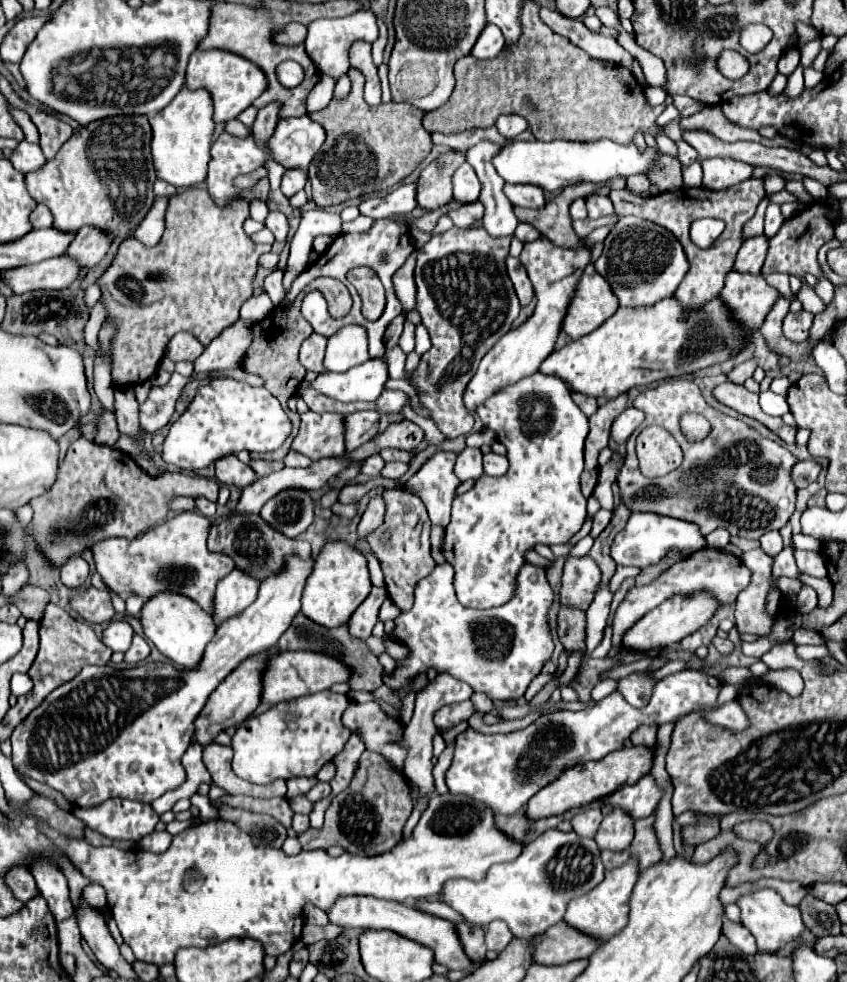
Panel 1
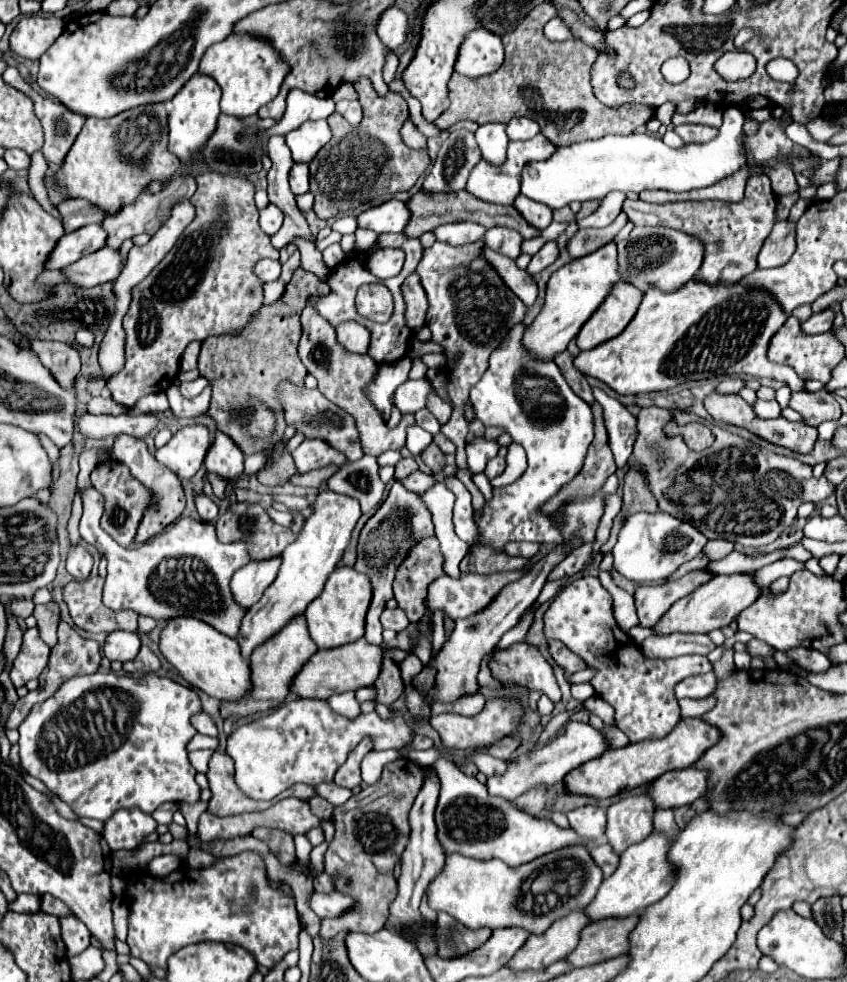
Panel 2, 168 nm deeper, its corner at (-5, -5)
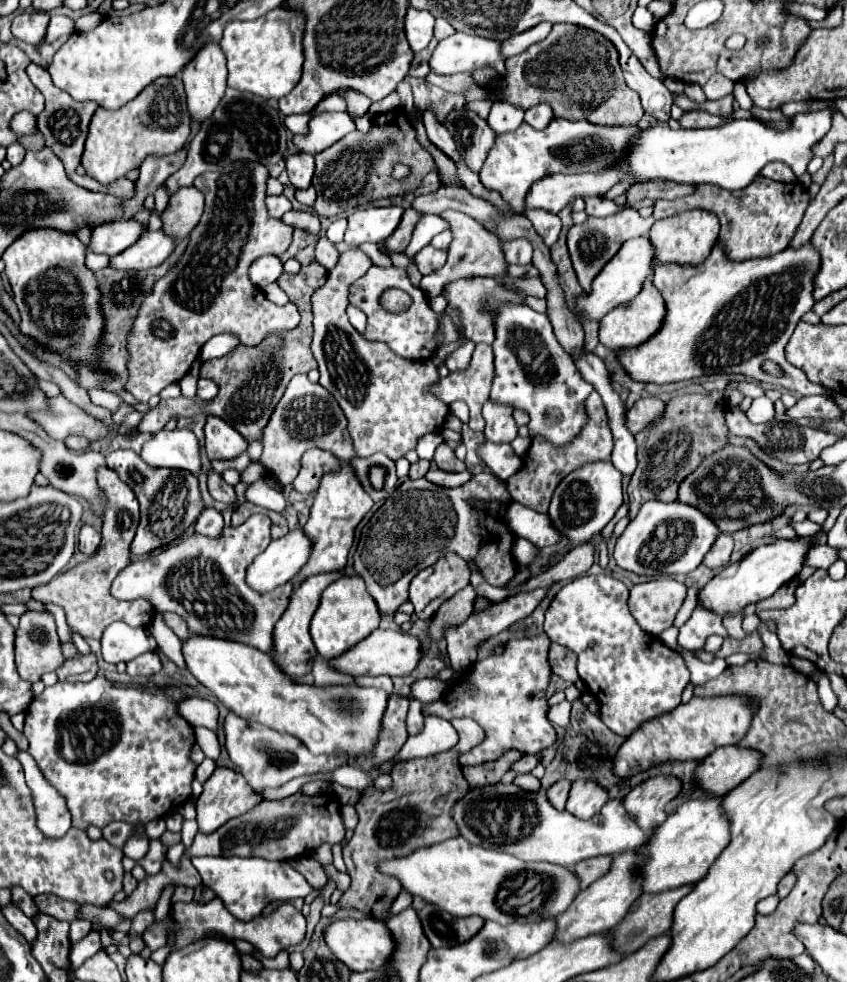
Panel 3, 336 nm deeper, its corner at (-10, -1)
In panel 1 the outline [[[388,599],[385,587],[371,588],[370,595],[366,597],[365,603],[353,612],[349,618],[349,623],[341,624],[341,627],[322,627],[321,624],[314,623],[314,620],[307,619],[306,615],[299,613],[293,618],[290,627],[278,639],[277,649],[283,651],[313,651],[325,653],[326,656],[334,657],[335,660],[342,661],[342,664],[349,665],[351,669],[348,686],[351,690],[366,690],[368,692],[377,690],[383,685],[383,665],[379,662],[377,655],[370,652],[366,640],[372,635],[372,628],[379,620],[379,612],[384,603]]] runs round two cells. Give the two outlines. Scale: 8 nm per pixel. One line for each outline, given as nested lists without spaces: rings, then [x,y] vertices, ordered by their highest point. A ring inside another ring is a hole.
[[[385,587],[371,588],[370,595],[366,597],[365,603],[353,612],[349,618],[349,632],[354,638],[366,641],[372,635],[372,628],[379,620],[379,612],[388,599]]]
[[[299,613],[293,618],[290,627],[278,639],[278,651],[313,651],[325,653],[326,656],[334,657],[335,660],[342,661],[342,664],[349,665],[351,669],[348,686],[351,690],[366,690],[368,692],[377,690],[383,685],[383,665],[379,662],[377,655],[370,652],[364,640],[354,638],[349,632],[349,623],[341,624],[341,627],[322,627],[321,624],[314,623],[314,620],[307,619],[306,615]]]

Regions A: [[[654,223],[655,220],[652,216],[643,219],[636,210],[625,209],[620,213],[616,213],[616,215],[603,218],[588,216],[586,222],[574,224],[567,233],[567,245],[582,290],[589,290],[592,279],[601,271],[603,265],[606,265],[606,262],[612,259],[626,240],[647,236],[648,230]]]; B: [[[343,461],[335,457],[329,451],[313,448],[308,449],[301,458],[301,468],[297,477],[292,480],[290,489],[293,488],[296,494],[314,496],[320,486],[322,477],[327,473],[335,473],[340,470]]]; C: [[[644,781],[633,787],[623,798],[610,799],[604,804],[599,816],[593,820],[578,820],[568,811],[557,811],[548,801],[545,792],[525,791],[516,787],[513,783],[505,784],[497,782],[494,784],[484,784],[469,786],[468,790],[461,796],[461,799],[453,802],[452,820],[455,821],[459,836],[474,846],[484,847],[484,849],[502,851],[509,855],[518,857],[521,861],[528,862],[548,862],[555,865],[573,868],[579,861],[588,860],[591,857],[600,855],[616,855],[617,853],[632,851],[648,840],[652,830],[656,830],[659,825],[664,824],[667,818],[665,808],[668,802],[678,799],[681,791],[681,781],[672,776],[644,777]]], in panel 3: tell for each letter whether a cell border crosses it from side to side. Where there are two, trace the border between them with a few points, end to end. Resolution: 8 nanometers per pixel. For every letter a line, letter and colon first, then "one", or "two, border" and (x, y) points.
A: one
B: one
C: two, border (622, 798), (621, 803), (624, 811), (641, 830), (649, 833)

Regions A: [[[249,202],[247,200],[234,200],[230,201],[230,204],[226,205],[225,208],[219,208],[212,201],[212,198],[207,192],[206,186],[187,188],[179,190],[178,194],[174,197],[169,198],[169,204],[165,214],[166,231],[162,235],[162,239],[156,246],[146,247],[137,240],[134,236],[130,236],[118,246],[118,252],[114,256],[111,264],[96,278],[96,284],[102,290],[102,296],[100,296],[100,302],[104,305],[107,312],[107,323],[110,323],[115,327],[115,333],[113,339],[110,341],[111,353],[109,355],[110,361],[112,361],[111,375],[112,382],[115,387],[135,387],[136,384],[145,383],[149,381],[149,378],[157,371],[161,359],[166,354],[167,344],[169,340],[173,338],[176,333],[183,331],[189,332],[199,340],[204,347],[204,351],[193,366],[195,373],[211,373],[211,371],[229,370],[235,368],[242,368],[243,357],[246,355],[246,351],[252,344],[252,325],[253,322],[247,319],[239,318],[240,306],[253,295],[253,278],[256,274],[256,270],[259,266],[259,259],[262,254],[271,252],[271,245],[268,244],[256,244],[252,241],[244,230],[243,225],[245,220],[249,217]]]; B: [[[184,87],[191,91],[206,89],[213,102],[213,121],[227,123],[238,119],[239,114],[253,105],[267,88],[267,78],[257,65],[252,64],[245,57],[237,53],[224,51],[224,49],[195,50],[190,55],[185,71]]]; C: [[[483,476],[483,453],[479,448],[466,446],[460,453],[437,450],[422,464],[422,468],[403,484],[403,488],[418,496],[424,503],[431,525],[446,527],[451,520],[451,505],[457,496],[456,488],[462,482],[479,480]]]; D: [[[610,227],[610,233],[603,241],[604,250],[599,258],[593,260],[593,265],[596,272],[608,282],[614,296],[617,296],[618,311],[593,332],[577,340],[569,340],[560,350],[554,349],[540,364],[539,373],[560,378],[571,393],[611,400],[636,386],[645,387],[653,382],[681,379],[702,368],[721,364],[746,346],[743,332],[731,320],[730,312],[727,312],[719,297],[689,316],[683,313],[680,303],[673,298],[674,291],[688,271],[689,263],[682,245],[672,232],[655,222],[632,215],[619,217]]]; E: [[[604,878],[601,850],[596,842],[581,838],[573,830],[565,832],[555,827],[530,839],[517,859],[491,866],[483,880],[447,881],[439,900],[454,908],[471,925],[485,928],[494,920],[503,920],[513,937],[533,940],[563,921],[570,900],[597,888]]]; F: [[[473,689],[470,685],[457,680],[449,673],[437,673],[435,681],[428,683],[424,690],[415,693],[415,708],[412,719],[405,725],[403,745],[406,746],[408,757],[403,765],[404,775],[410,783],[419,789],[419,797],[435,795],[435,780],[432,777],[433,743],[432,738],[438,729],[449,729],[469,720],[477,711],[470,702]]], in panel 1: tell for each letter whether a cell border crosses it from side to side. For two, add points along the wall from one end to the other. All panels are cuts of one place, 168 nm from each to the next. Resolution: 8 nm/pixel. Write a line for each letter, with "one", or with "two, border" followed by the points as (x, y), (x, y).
A: two, border (239, 318), (224, 328), (205, 346)
B: one
C: two, border (459, 453), (453, 466), (453, 473), (461, 482)
D: two, border (672, 297), (666, 296), (647, 307), (619, 307)
E: one
F: two, border (468, 699), (440, 707), (433, 714), (432, 718), (433, 723), (438, 728)

